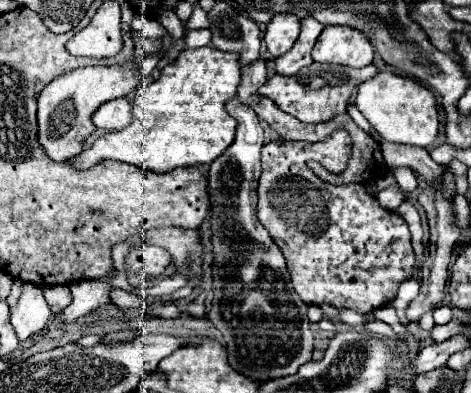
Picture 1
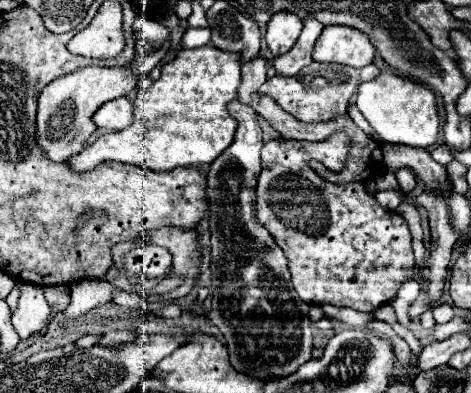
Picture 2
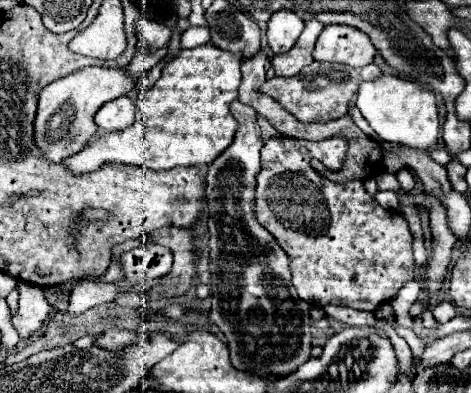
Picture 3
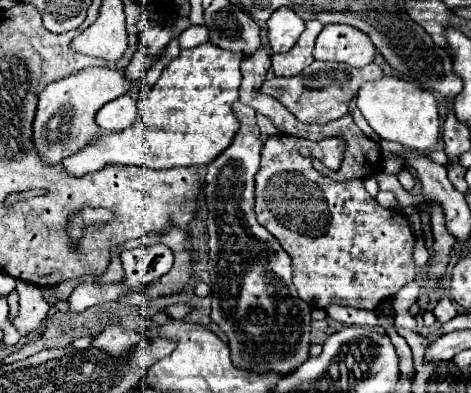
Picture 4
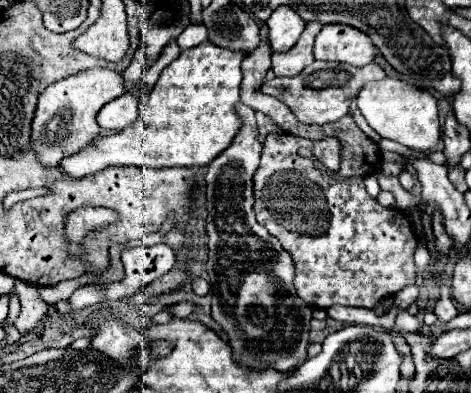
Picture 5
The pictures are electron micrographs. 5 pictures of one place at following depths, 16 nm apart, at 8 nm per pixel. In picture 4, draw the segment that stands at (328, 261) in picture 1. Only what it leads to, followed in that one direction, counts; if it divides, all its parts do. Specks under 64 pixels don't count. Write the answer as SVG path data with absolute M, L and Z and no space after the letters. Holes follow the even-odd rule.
M284 134L270 136L264 142L260 170L256 172L254 210L258 222L272 236L276 236L282 248L290 254L294 266L294 286L298 296L306 304L312 304L314 308L328 308L332 304L340 304L340 306L374 310L378 302L382 302L384 298L392 298L400 288L416 280L416 266L412 258L416 238L410 230L410 222L406 220L406 216L400 212L400 218L394 218L396 210L382 208L366 192L362 180L352 178L346 182L336 182L312 166L312 158L318 158L320 162L324 162L324 166L338 170L342 150L344 144L336 136L318 142L296 136L284 136ZM300 148L308 148L310 156L304 158L298 152Z

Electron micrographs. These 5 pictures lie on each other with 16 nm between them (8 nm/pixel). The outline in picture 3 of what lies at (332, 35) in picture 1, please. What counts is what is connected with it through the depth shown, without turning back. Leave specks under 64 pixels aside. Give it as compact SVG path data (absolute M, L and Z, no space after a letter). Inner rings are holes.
M342 24L324 26L314 48L314 60L342 62L354 68L370 64L374 56L376 48L368 40L368 36L356 28L348 28Z

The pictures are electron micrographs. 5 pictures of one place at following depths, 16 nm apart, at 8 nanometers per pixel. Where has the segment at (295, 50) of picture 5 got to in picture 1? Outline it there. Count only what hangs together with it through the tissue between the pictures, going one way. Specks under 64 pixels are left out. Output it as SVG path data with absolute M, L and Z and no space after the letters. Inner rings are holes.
M304 18L304 20L302 20L302 32L300 32L296 44L294 44L286 54L282 54L282 56L278 56L278 58L274 60L276 72L282 74L282 76L294 76L300 68L312 64L314 60L312 60L310 52L312 52L314 44L316 44L316 38L318 38L320 32L322 32L322 28L324 28L324 26L322 26L318 20Z

